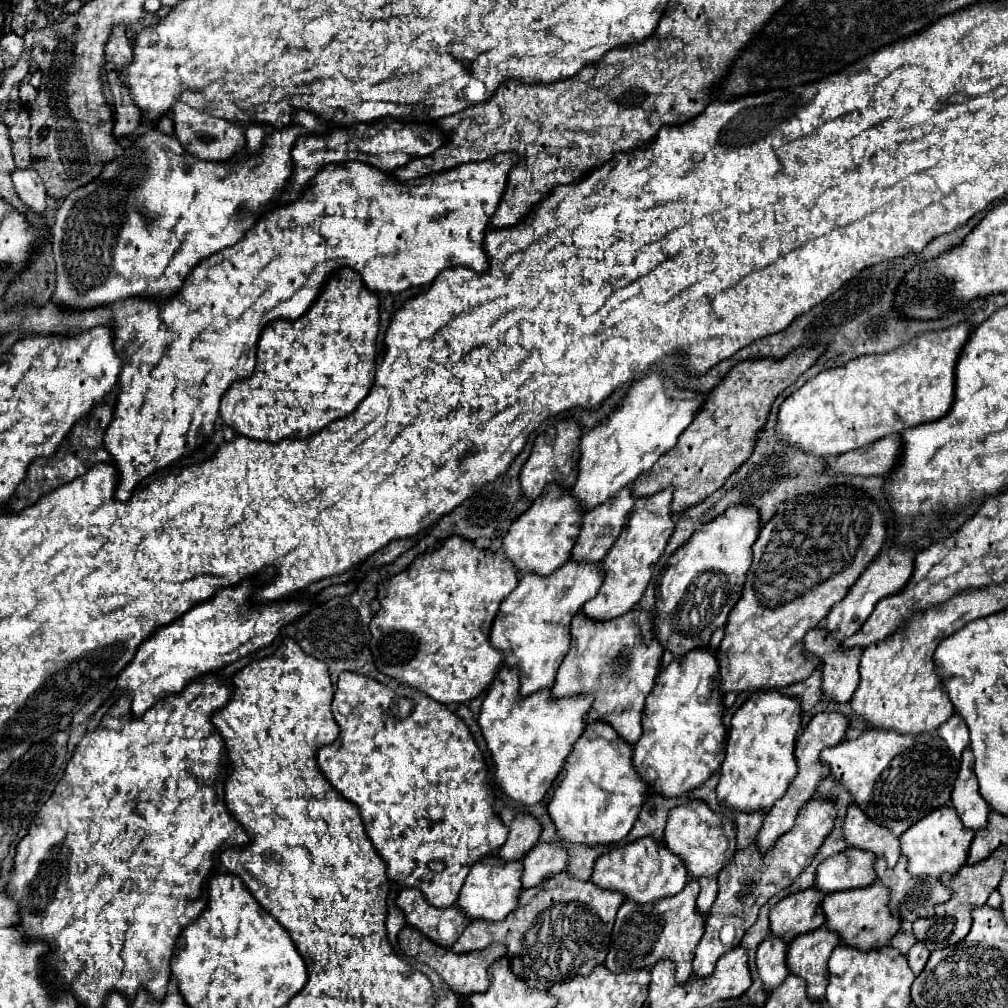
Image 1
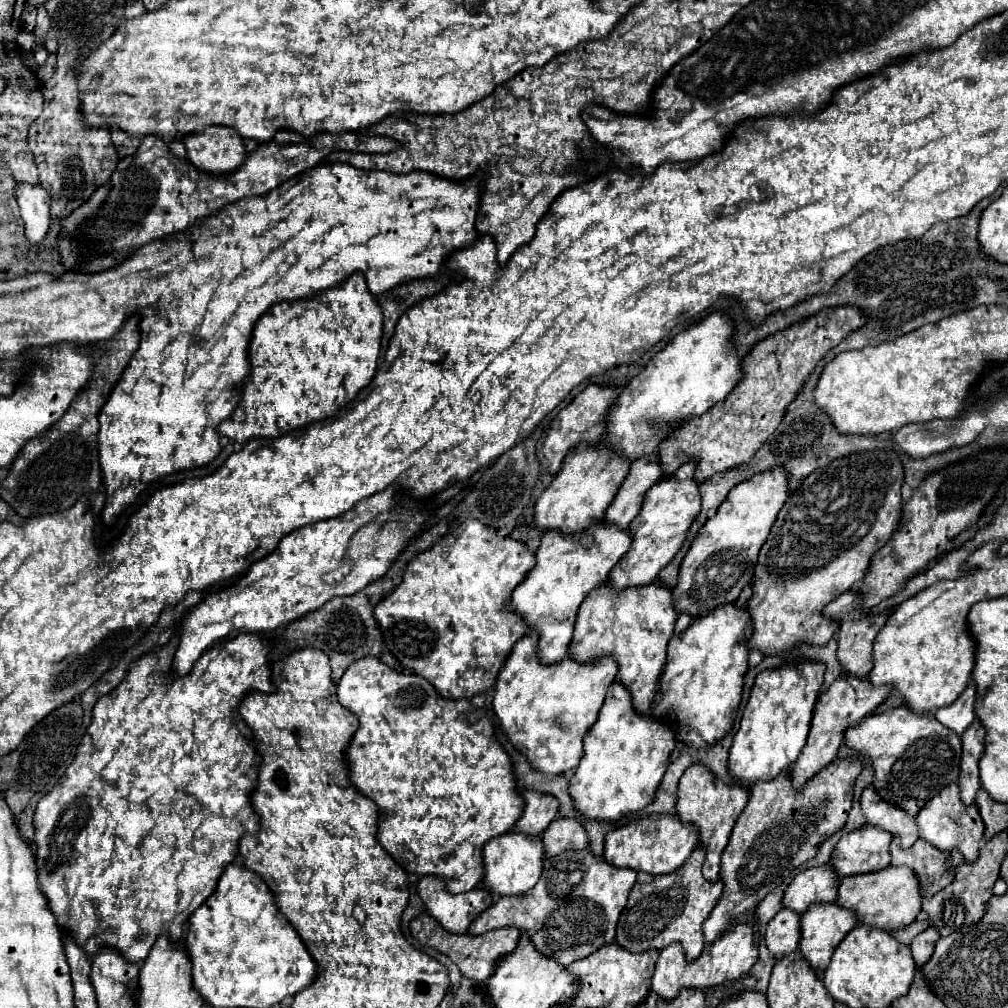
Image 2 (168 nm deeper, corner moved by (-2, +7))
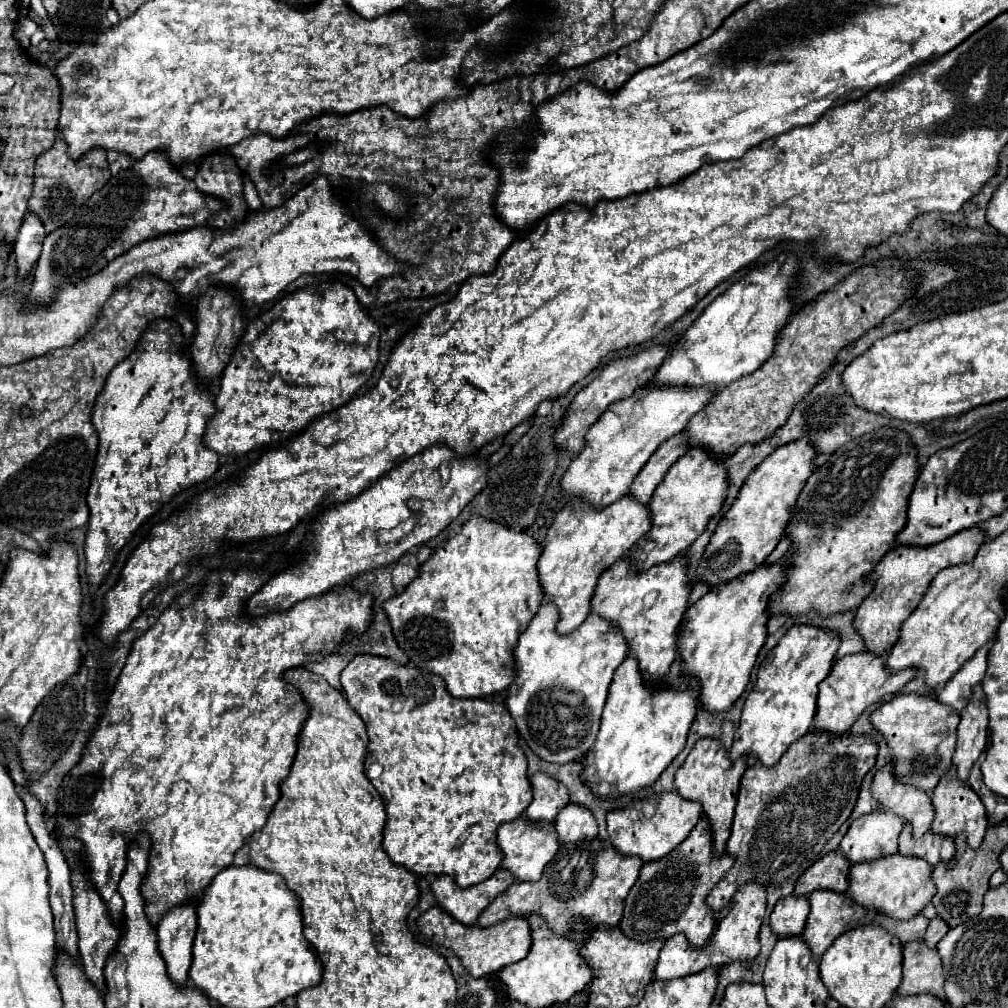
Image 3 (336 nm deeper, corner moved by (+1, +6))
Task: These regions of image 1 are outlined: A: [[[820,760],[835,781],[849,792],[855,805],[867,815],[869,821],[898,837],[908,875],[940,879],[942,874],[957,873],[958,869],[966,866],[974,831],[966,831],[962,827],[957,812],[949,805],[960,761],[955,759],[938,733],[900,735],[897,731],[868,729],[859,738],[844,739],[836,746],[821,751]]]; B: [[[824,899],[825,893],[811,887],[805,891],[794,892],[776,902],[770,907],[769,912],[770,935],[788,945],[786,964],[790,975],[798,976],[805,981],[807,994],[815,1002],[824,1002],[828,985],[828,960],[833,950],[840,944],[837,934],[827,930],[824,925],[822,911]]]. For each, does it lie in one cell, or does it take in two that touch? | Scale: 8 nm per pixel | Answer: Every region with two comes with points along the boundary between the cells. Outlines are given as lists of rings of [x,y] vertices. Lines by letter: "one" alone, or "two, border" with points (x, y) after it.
A: two, border (948, 804), (937, 807), (897, 836)
B: two, border (824, 925), (819, 926), (813, 931), (799, 934), (787, 944)

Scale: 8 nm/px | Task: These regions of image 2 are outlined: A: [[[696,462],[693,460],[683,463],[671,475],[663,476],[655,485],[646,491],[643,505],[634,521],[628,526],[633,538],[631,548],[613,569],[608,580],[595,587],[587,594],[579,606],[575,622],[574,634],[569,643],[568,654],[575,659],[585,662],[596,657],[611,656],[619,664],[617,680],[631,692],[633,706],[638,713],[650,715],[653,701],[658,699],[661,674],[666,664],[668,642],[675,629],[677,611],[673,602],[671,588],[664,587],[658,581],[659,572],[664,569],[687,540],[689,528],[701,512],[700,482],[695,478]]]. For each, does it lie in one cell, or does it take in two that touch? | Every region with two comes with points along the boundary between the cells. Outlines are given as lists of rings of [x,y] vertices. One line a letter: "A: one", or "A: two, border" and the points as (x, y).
A: two, border (607, 580), (617, 590), (657, 580)

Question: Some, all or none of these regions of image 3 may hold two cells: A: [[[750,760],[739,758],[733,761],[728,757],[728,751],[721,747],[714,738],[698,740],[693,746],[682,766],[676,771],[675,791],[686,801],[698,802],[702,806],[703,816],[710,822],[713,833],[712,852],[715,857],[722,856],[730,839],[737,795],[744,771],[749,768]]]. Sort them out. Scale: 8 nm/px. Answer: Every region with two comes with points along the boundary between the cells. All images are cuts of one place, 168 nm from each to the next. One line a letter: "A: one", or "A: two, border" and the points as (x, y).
A: one

